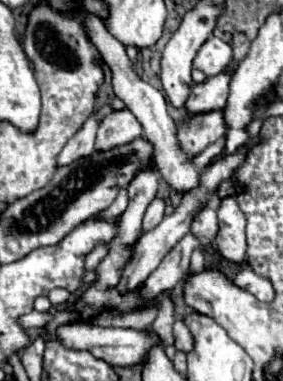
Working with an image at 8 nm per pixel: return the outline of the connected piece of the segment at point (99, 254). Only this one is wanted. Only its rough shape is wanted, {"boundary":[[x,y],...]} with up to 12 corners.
{"boundary":[[97,244],[85,256],[85,270],[95,270],[107,254],[107,244]]}

